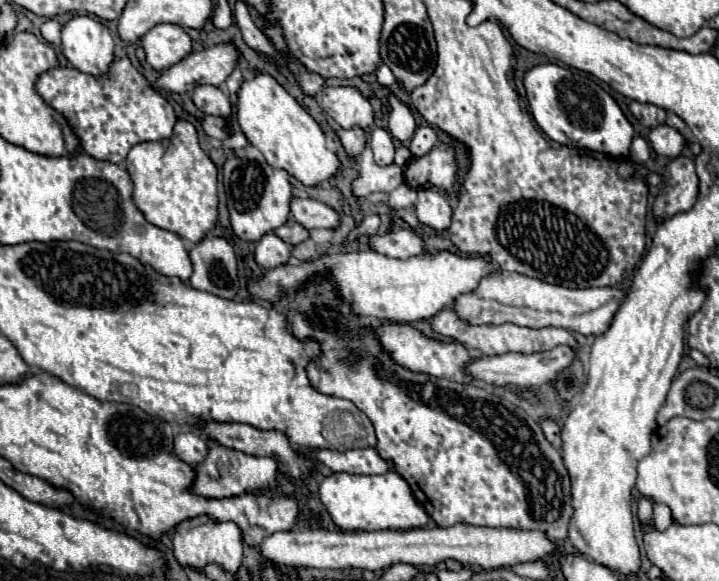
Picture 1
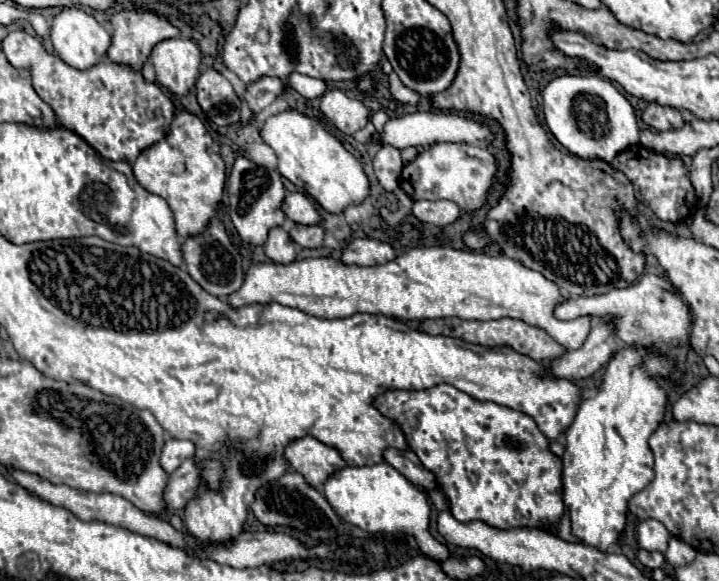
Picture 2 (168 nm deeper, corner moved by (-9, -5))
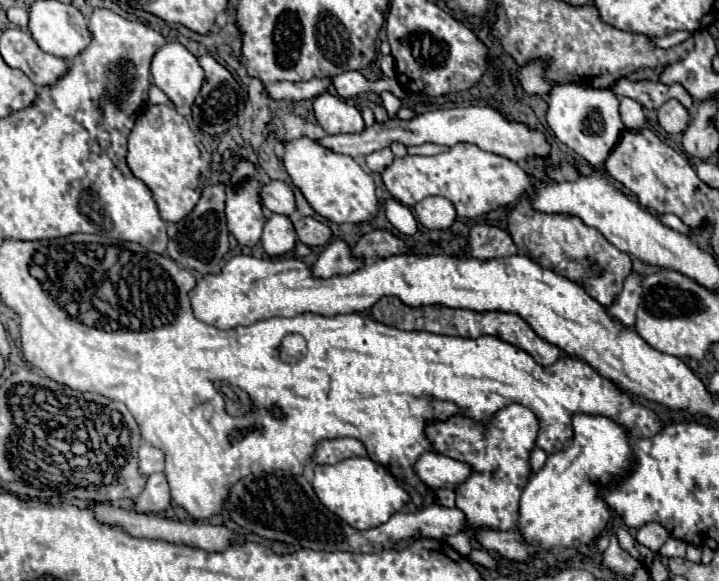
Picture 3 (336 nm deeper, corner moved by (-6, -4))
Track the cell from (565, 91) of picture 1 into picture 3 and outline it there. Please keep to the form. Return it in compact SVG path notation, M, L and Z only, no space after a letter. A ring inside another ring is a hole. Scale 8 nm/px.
M574 82L552 86L548 94L546 120L556 138L578 156L586 158L594 168L604 164L610 150L618 144L622 130L626 130L620 118L620 98L610 88L592 88Z

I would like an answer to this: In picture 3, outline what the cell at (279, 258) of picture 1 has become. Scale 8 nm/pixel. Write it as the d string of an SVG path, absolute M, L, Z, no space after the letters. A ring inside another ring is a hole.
M272 214L262 232L262 248L268 256L282 256L296 244L296 232L288 216Z

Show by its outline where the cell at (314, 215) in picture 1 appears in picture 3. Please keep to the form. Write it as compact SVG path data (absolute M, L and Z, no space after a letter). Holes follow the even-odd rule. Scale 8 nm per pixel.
M270 180L262 192L262 204L266 204L266 208L274 214L286 214L290 216L296 210L296 202L294 202L294 192L290 186L286 186L284 182L278 180Z

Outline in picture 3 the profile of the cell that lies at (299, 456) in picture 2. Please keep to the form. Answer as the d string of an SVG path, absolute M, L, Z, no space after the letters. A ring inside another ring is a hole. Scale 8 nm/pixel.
M334 438L334 440L318 442L312 460L314 460L314 464L322 462L322 466L326 466L326 464L340 462L342 458L354 458L354 456L366 456L366 450L364 450L360 440L356 440L356 438Z

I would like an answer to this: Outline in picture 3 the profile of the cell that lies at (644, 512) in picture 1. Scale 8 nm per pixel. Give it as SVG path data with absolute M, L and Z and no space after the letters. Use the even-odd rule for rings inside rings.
M648 522L642 528L638 528L638 532L636 532L636 540L652 552L658 552L664 546L664 542L668 540L668 536L670 536L668 530L658 522Z

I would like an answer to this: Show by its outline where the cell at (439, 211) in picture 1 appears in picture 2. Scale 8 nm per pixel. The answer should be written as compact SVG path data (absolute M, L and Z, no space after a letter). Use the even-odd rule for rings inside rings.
M447 199L415 201L413 203L413 215L423 223L445 227L445 225L451 225L459 217L459 207Z

